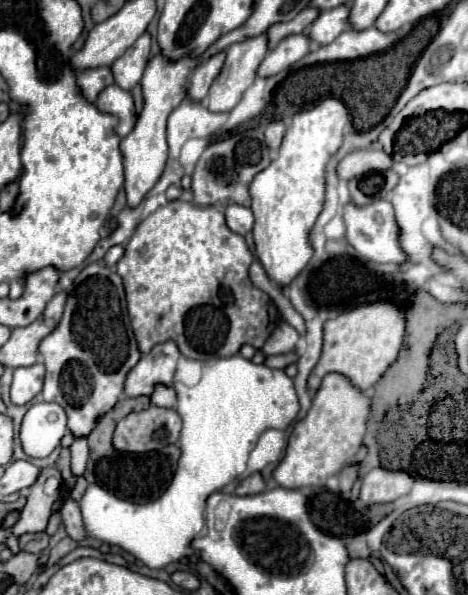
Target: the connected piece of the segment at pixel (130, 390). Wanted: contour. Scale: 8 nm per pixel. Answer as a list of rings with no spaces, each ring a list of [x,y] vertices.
[[[165,341],[151,349],[149,355],[143,355],[139,363],[129,371],[125,379],[125,395],[139,397],[151,395],[153,385],[173,385],[173,373],[177,367],[177,359],[181,357],[177,345],[173,341]]]

